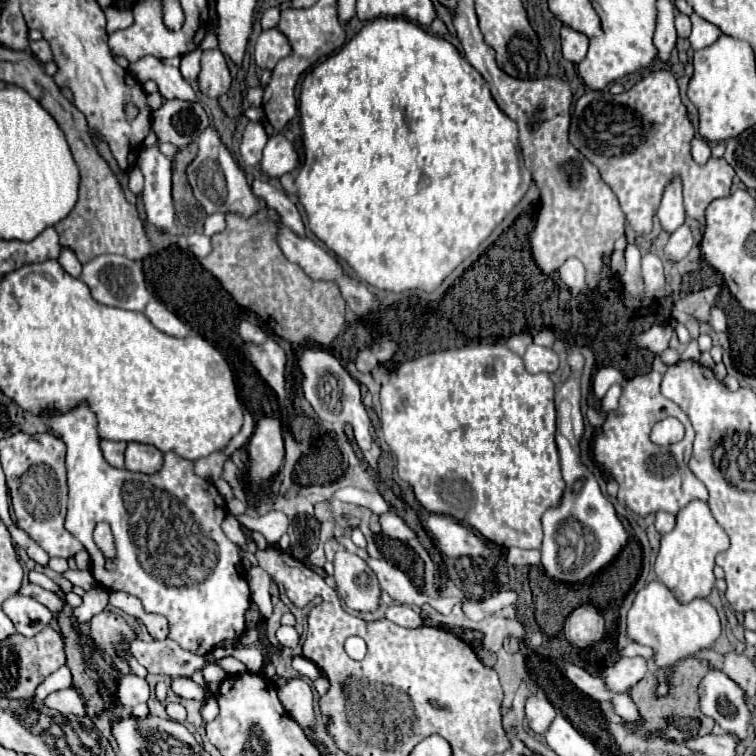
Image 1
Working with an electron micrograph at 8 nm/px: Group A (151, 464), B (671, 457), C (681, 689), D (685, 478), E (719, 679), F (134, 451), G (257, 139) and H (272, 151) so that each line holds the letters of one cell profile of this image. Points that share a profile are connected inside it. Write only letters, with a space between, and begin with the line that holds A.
A F
B D
C
E
G
H

